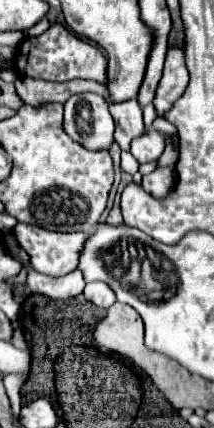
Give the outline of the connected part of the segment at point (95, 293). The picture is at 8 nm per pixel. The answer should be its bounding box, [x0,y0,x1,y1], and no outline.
[83,282,115,308]

